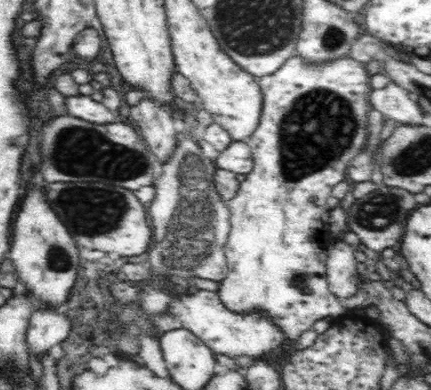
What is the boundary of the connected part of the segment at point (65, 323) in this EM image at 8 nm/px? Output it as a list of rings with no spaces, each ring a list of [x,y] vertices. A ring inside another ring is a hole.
[[[38,309],[32,313],[31,317],[31,323],[30,328],[28,330],[28,351],[32,351],[32,353],[36,353],[37,360],[38,355],[46,350],[52,349],[54,345],[57,343],[60,343],[61,341],[64,341],[68,339],[69,334],[72,330],[76,329],[74,327],[74,323],[72,323],[72,316],[68,313],[60,313],[60,311],[54,310],[54,311],[46,311],[46,309]]]

